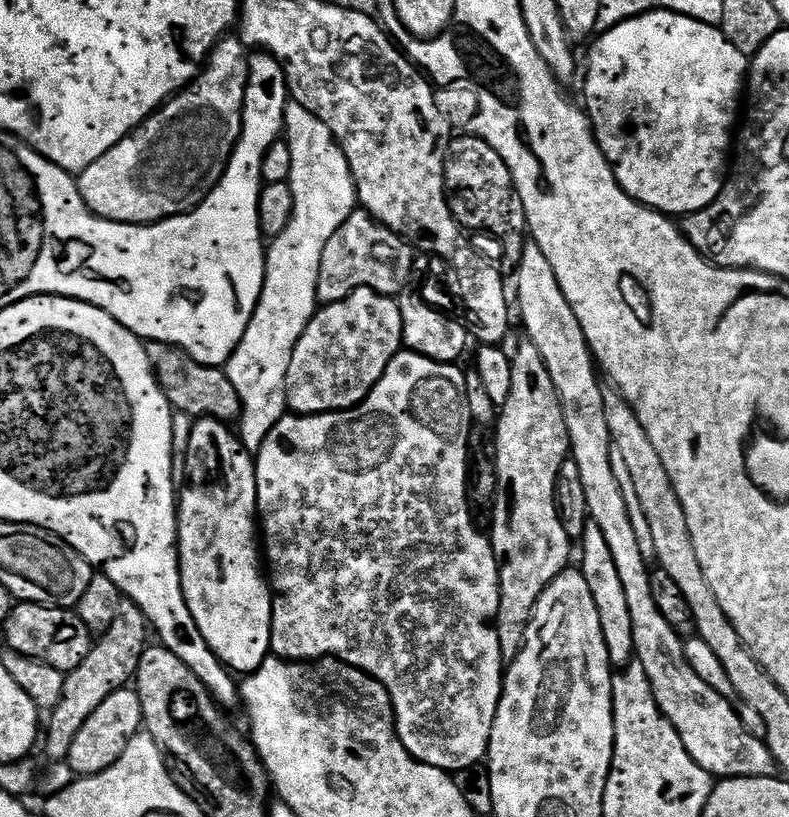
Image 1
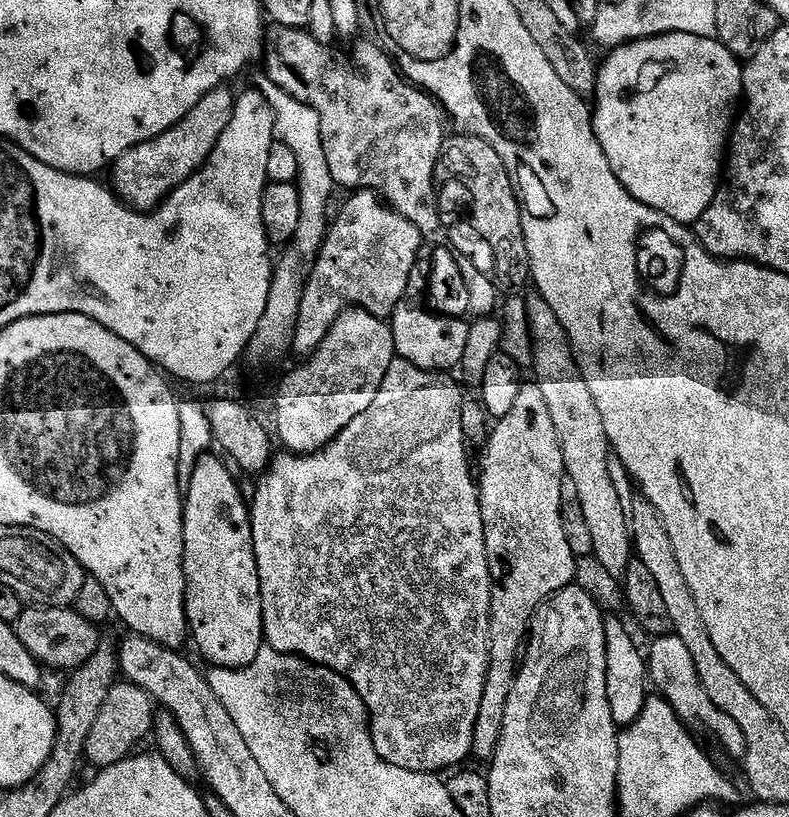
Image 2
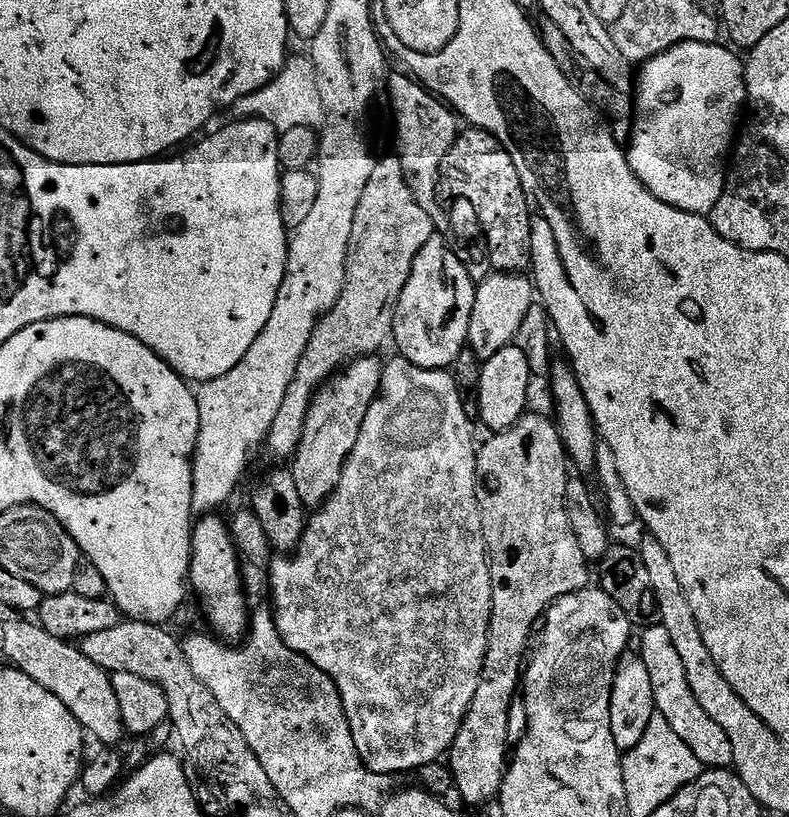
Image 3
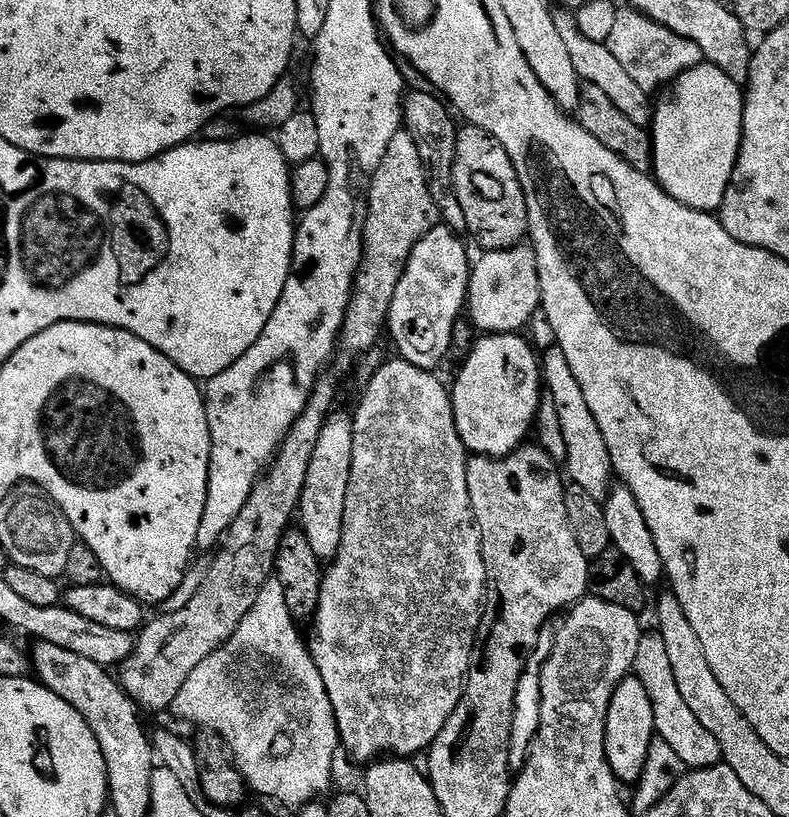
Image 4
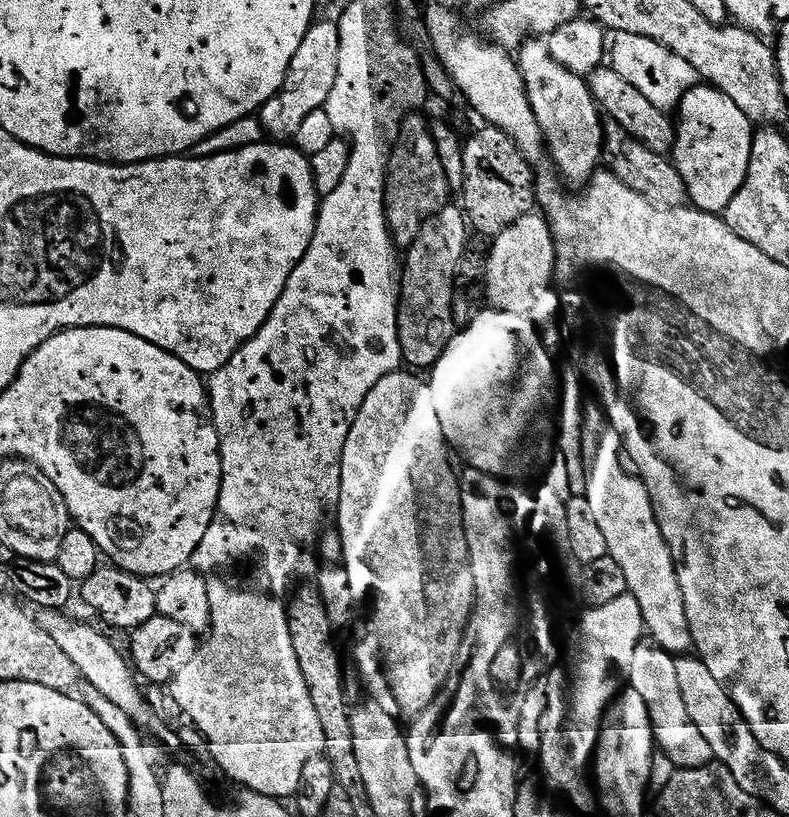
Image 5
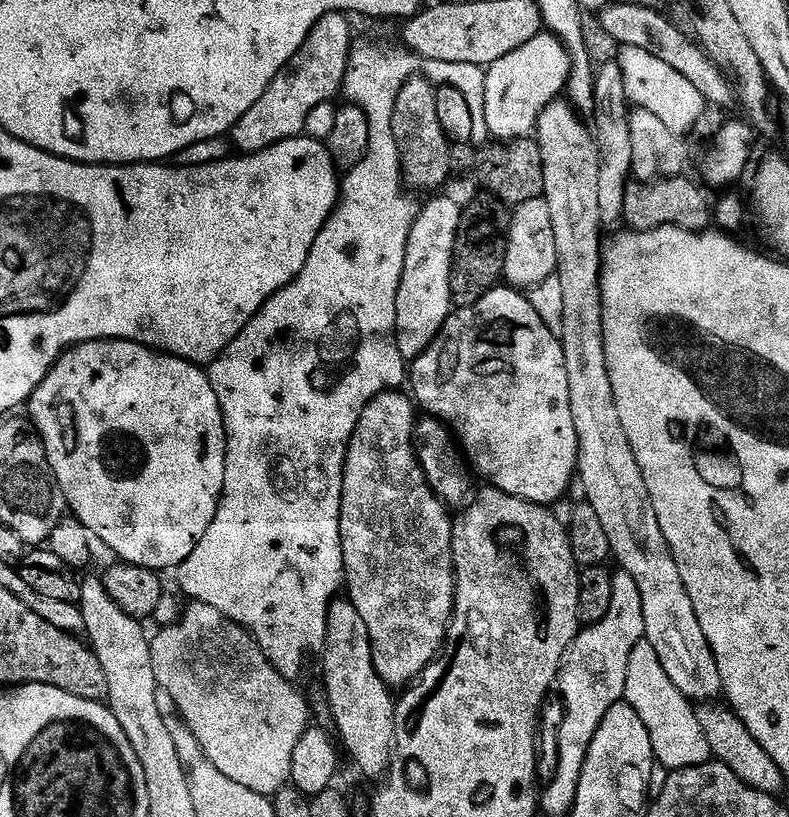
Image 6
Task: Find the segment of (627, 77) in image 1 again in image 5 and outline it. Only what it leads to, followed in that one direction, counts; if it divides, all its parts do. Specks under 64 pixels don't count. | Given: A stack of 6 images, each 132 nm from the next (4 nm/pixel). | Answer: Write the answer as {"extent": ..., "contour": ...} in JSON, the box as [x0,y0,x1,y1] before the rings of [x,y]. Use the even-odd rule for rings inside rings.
{"extent":[670,82,753,214],"contour":[[[701,82],[684,95],[678,109],[676,147],[672,149],[670,156],[676,165],[678,174],[682,174],[682,182],[686,182],[691,207],[699,208],[702,212],[722,214],[726,206],[730,206],[734,194],[738,194],[738,190],[742,190],[742,182],[746,182],[753,135],[752,120],[746,118],[746,114],[742,114],[738,106],[734,106],[734,102],[726,93],[713,88],[711,84]]]}

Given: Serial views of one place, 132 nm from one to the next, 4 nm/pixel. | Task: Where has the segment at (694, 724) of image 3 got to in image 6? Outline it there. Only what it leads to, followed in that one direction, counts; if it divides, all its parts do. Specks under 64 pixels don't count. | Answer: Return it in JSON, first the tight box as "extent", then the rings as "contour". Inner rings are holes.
{"extent":[624,639,713,768],"contour":[[[646,639],[640,640],[638,646],[634,646],[634,654],[630,654],[630,666],[626,666],[624,700],[634,706],[634,714],[642,718],[642,726],[646,726],[650,734],[652,755],[665,768],[693,768],[713,759],[710,742],[706,742],[706,734],[693,701],[684,697],[682,690],[670,682],[666,670],[662,670],[662,662],[658,662],[658,650],[654,650]]]}

